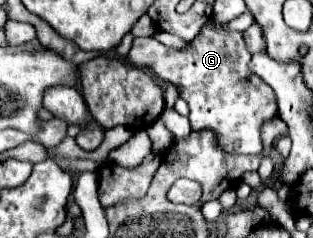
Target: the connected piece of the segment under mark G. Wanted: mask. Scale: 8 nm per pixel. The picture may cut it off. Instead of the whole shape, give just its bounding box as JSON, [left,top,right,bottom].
[128,24,276,154]

